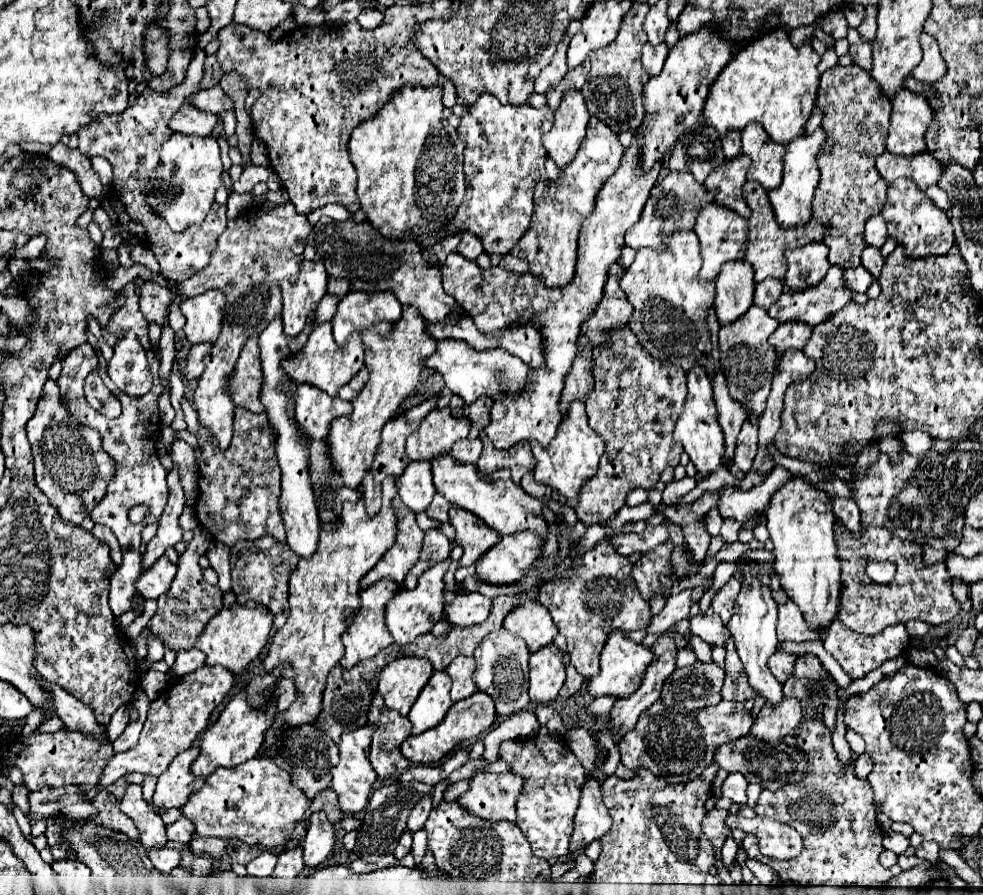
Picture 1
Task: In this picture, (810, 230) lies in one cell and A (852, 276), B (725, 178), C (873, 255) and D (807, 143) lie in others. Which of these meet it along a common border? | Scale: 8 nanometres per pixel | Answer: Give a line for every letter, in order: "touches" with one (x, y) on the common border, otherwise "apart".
A: apart
B: touches (746, 201)
C: apart
D: touches (777, 220)

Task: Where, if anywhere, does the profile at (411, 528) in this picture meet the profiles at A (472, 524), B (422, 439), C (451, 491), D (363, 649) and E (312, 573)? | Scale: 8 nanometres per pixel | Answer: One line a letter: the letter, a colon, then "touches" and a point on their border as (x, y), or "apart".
A: apart
B: apart
C: apart
D: touches (381, 579)
E: touches (386, 549)

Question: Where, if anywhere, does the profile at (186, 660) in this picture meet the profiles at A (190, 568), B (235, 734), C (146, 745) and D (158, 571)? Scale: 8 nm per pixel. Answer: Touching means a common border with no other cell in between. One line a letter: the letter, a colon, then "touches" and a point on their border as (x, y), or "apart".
A: touches (185, 650)
B: apart
C: touches (189, 672)
D: apart

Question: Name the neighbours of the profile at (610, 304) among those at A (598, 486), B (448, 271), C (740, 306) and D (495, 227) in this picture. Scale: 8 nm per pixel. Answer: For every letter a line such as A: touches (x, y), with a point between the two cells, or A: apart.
A: touches (617, 328)
B: touches (601, 296)
C: apart
D: apart

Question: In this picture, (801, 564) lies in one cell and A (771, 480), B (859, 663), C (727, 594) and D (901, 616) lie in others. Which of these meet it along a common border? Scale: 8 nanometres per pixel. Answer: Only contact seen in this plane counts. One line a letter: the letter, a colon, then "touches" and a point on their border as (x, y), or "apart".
A: touches (776, 491)
B: touches (830, 625)
C: apart
D: touches (841, 570)

